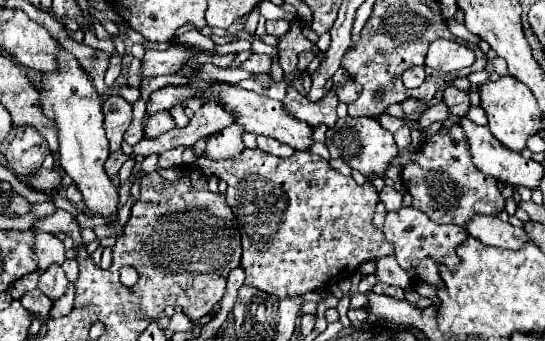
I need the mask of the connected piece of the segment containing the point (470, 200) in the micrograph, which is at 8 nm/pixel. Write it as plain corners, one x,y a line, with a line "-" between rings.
455,121
443,123
439,133
435,133
433,137
427,137
421,143
419,151
407,161
407,165
401,167
401,181
413,197
413,207
427,213
429,219
435,223
453,223
453,225
465,227
465,221
469,221
469,217
475,217
477,213
499,215
505,209
505,197
497,189
497,179
485,173
479,173
479,169
473,165
469,157
469,141
465,141
465,133
461,125

